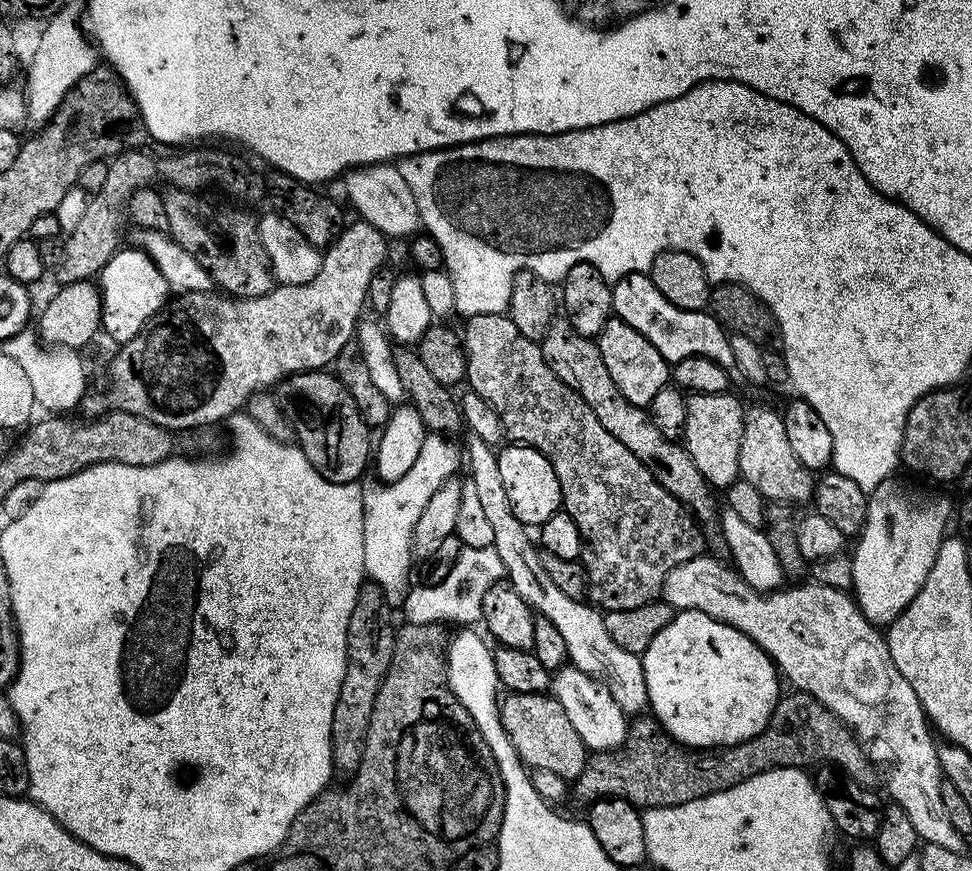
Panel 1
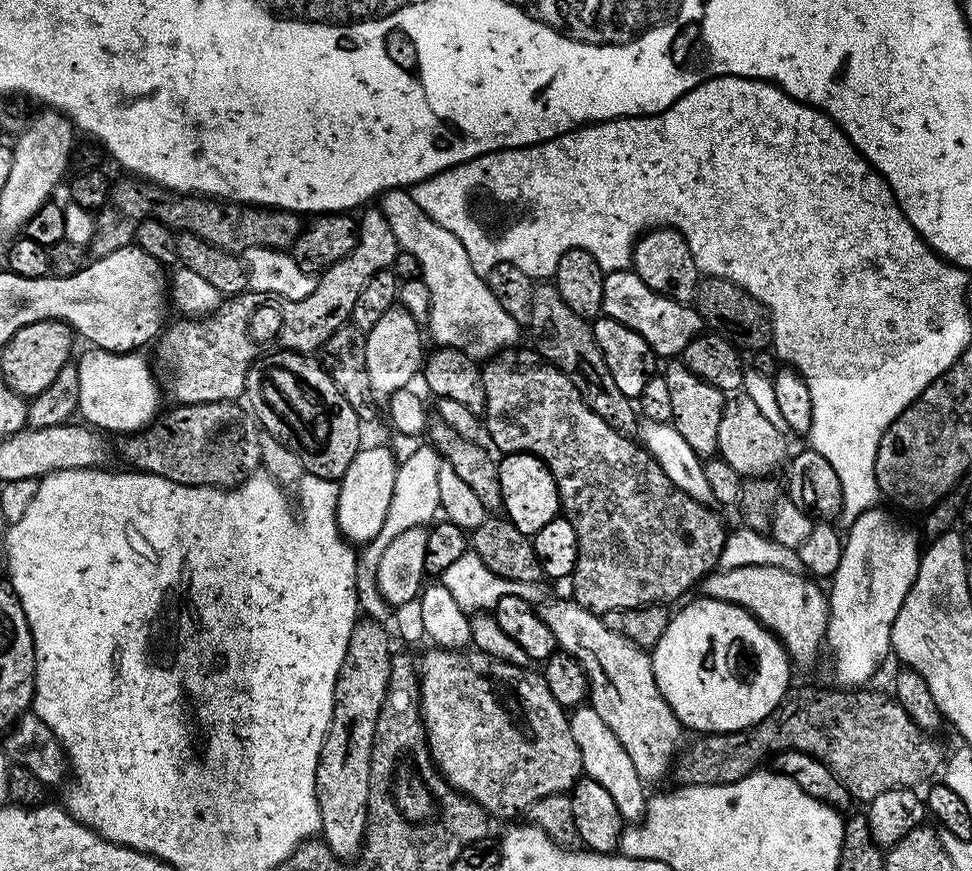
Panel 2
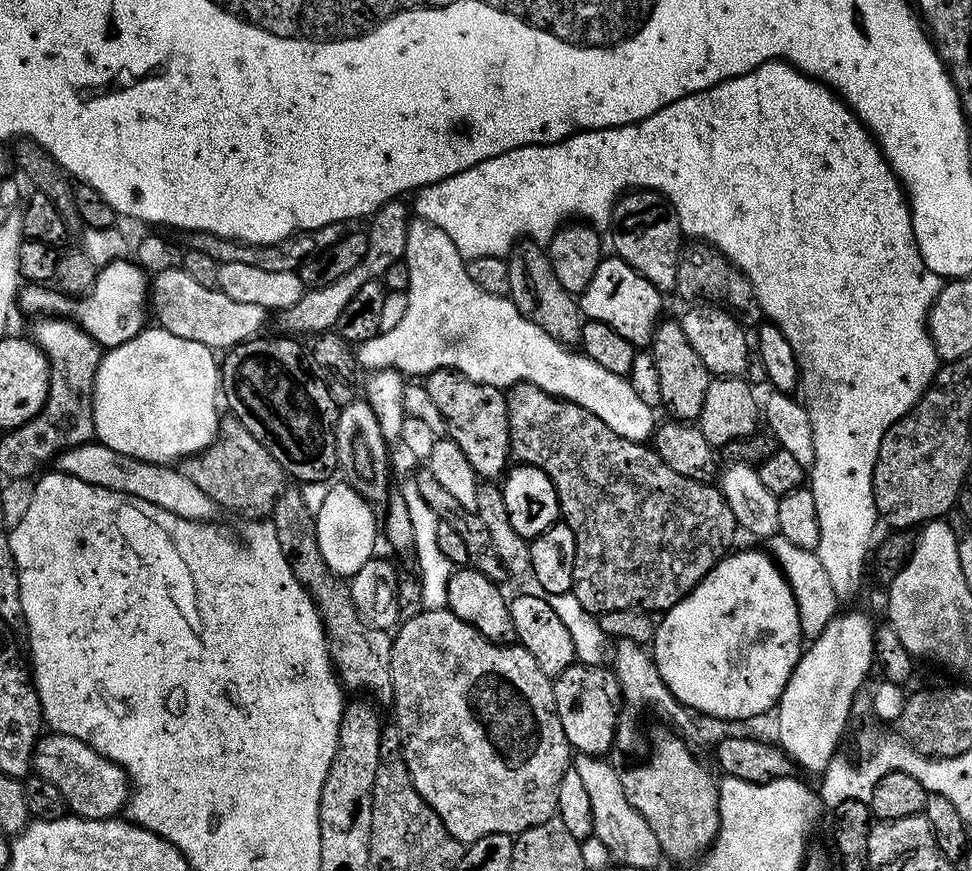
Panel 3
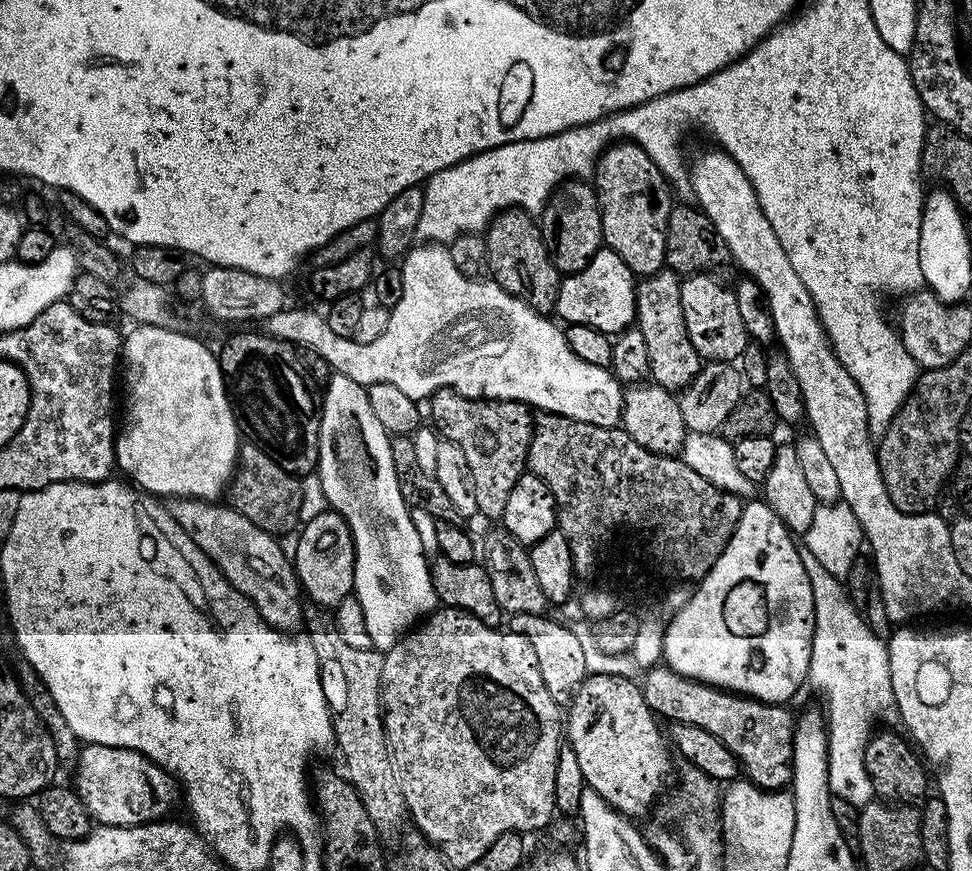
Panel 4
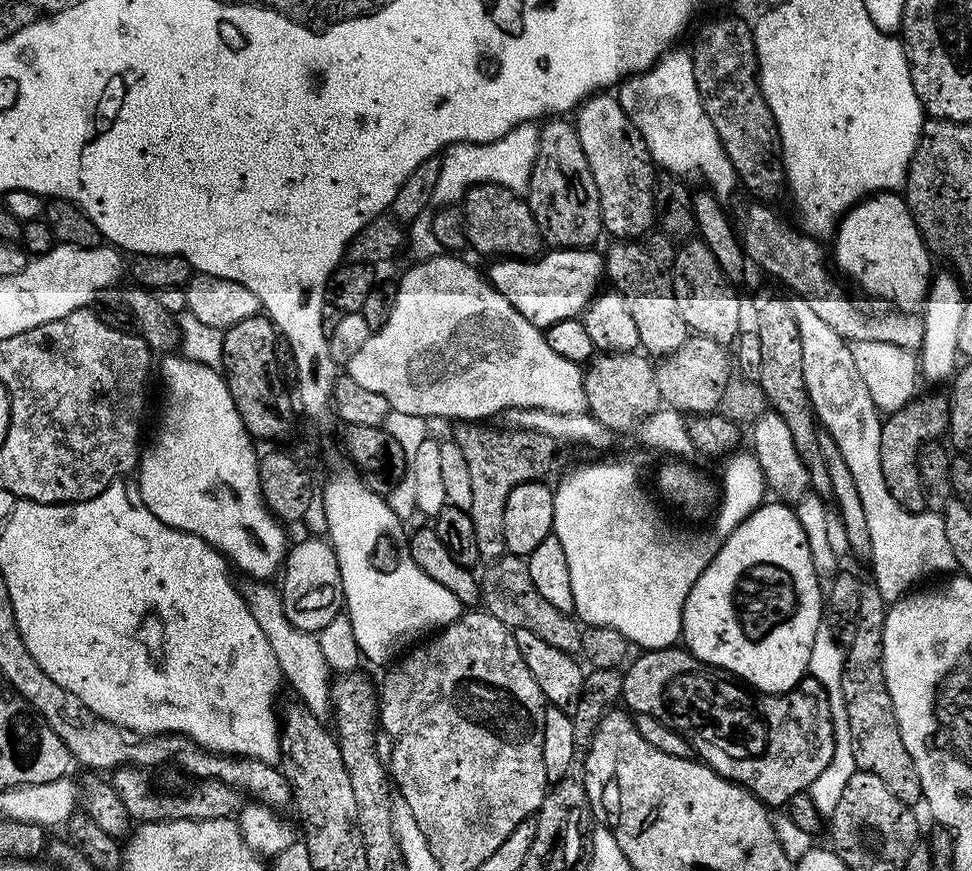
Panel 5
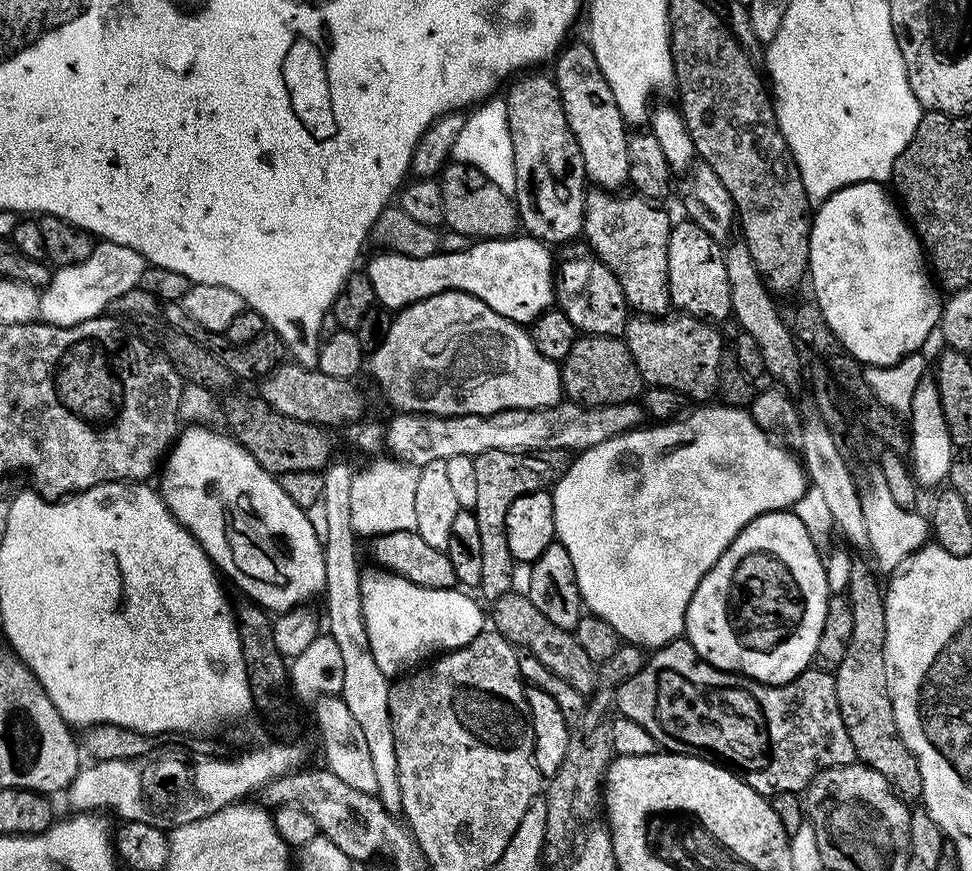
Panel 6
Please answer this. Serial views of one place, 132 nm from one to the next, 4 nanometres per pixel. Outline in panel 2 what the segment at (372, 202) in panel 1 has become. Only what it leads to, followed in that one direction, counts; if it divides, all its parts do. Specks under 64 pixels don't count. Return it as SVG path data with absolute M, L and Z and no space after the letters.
M392 188L379 197L378 207L380 213L386 218L386 222L390 222L390 230L394 230L394 238L398 238L401 249L414 254L414 258L418 258L420 279L426 282L430 290L430 314L426 321L426 332L429 337L432 335L436 339L437 345L462 350L471 360L483 362L489 356L494 356L505 348L513 347L519 341L516 339L522 332L521 325L517 324L514 318L510 318L506 310L502 310L498 298L488 289L487 279L474 270L466 254L466 246L462 246L462 242L454 238L450 230L438 226L438 222L434 222L434 218L430 218L430 214L426 214L426 210L418 206L418 202L414 202L411 191Z

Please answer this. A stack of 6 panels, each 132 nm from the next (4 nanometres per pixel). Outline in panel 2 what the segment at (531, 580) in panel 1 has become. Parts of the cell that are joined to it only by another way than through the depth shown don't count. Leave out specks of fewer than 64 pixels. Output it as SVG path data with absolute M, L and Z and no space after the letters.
M551 600L539 605L539 614L554 630L557 645L583 666L590 685L590 706L614 730L622 750L630 754L638 778L649 782L662 779L667 772L669 775L674 757L685 743L686 729L662 698L658 682L654 682L651 655L622 634L614 634L597 613L578 606L575 600Z

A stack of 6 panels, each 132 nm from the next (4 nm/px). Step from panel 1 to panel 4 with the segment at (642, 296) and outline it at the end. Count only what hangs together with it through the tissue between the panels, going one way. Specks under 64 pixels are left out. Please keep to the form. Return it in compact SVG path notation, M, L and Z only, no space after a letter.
M601 246L585 268L561 279L555 315L560 315L559 319L565 325L589 324L603 332L619 334L633 327L636 319L637 283L637 277L626 266L626 262L622 262L614 250Z

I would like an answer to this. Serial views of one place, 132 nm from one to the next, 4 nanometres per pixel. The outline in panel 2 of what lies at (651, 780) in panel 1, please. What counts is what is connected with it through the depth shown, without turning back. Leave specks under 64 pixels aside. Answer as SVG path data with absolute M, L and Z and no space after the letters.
M864 686L859 690L836 690L840 692L830 692L826 688L800 688L791 693L767 718L765 718L760 724L754 725L752 728L745 728L742 732L718 732L715 734L704 734L699 737L700 740L697 744L689 743L687 747L679 753L678 759L674 764L674 776L680 779L681 785L687 786L689 784L733 784L738 782L742 778L746 778L751 772L757 771L761 767L760 764L764 759L772 758L779 752L784 751L804 751L808 755L812 755L818 762L822 762L833 772L834 777L838 782L845 787L853 801L861 800L861 802L867 802L878 798L878 794L883 794L885 790L898 790L899 788L916 788L920 786L923 780L931 781L932 775L941 771L942 765L946 760L946 751L940 744L935 744L933 737L927 732L923 732L910 718L910 714L906 714L906 710L902 710L899 704L892 702L888 705L888 700L880 692L871 692L871 687Z

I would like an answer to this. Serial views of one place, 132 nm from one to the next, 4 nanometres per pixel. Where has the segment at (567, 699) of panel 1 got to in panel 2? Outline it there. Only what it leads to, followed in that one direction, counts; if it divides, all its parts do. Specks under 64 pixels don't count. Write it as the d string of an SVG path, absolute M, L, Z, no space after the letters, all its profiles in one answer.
M580 706L571 713L570 730L574 734L574 742L578 742L578 750L582 754L584 776L603 786L610 798L614 798L614 806L618 806L621 817L628 822L639 821L644 815L646 795L645 785L638 778L638 770L634 770L634 762L630 762L630 754L622 750L622 742L614 738L614 730L598 718L591 706Z

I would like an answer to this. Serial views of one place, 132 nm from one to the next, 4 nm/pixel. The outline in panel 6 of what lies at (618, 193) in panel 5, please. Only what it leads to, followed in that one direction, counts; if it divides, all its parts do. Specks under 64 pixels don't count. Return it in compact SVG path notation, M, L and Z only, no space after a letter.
M584 42L570 44L561 47L555 57L554 79L566 110L566 122L578 142L578 150L582 150L585 177L605 190L623 189L620 187L628 184L630 170L629 129L618 110L618 102L614 102L614 90L610 90L610 82L606 82L592 49Z

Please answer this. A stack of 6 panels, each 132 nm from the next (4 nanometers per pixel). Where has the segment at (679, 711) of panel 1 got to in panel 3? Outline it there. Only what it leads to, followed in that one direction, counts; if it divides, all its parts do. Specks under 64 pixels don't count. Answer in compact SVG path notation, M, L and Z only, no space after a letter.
M760 550L760 552L735 552L733 551L724 559L719 560L714 566L714 570L710 570L710 574L706 574L706 578L694 591L683 596L673 608L668 609L659 617L656 624L656 634L650 645L650 655L656 661L656 674L659 683L670 690L670 694L677 699L678 703L684 704L693 713L705 712L706 715L717 716L720 720L748 720L751 716L762 715L763 712L769 711L768 713L771 713L779 705L782 690L786 686L794 666L800 660L802 651L798 602L776 561L764 550Z

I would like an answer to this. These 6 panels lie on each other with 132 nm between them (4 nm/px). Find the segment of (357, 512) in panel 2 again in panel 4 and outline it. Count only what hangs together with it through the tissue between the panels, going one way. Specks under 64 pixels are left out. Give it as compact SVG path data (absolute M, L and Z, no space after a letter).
M325 510L313 521L305 523L299 529L299 536L296 556L294 552L294 567L303 595L325 610L335 609L337 604L354 592L354 542L348 523L337 512Z

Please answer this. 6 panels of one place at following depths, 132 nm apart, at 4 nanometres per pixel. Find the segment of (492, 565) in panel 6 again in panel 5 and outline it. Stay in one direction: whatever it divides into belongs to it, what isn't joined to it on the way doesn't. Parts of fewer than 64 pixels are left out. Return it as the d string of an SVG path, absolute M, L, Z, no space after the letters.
M460 422L455 425L454 439L458 450L466 458L470 470L470 483L474 494L468 513L474 522L474 538L478 538L480 559L484 562L497 560L506 552L506 498L514 486L531 480L543 481L544 475L552 468L556 456L556 441L546 438L546 434L484 428L480 422Z

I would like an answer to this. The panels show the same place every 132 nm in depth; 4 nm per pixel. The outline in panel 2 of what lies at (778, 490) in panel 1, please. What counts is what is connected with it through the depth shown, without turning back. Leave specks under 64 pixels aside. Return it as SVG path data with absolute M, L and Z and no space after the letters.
M732 394L725 399L722 422L718 425L716 450L719 459L730 462L730 466L734 466L734 470L738 470L741 478L772 476L775 468L780 463L783 465L790 456L784 436L785 433L778 426L772 425L758 411L758 405L750 397L743 394Z

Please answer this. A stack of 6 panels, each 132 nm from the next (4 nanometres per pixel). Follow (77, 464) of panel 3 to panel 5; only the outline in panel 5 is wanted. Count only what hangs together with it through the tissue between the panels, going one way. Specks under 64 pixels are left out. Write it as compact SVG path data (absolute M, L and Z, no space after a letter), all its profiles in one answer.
M249 579L248 584L239 585L240 594L248 604L250 614L254 614L254 622L258 622L262 634L266 634L266 642L270 642L270 650L274 650L274 658L278 658L280 675L297 692L299 703L304 704L310 710L310 714L324 718L331 713L332 699L330 690L332 689L333 677L326 658L322 658L322 646L319 635L298 630L286 618L284 609L284 597L279 591L276 592L271 587L271 583Z

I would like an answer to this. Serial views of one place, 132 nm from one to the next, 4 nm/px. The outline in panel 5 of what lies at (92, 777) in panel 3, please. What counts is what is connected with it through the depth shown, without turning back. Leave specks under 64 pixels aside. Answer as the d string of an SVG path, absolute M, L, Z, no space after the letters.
M121 766L115 769L112 783L131 816L138 822L152 823L160 820L221 820L237 815L246 800L243 793L234 787L226 786L217 779L204 779L195 783L190 794L166 794L163 798L156 794L150 780L151 773L142 768Z

